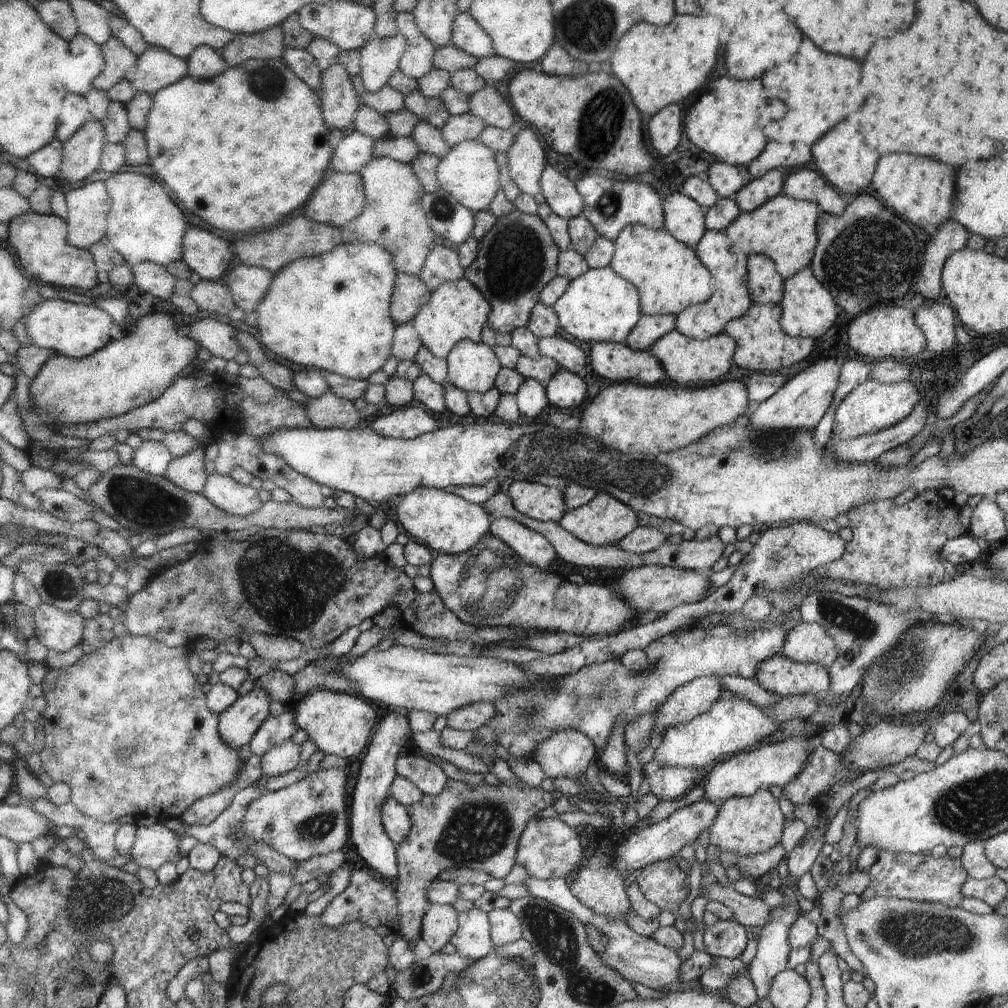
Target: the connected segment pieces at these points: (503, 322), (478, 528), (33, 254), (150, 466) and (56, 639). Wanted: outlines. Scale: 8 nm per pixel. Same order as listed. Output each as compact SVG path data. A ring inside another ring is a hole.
M514 209L510 214L496 219L494 226L479 240L477 259L464 273L464 277L480 288L491 303L487 326L501 333L509 333L513 332L515 328L527 325L532 308L539 302L540 291L558 274L559 252L559 245L555 243L550 229L537 214L529 215Z
M422 487L392 500L404 530L427 547L448 554L466 552L490 533L492 516L478 503L471 503L445 489Z
M30 210L10 223L8 241L19 256L20 266L28 276L52 287L90 290L96 286L96 264L88 248L76 248L67 240L67 221L55 215L41 215Z
M146 439L134 451L131 463L148 474L162 476L172 459L172 454L162 441Z
M40 603L34 609L35 636L49 649L66 652L82 640L84 616L78 611L64 611L55 606Z

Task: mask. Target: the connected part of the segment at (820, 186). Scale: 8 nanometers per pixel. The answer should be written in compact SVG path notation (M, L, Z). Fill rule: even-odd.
M808 166L790 172L784 180L783 192L789 197L801 201L812 201L822 206L823 213L832 213L838 216L846 211L846 198L836 192L829 182L824 182L814 170Z

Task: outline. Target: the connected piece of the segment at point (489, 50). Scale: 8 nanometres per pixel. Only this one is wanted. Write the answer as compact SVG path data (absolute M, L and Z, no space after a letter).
M469 11L456 15L454 38L451 42L464 52L475 57L489 57L495 54L493 42L488 33L472 18Z

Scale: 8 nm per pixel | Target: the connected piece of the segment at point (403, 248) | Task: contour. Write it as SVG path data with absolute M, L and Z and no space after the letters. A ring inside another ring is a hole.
M374 157L357 174L364 176L363 189L366 193L366 206L356 218L346 222L342 227L344 242L367 242L382 245L394 257L398 273L419 276L428 253L434 248L436 234L432 232L433 228L430 226L426 211L421 205L421 198L425 190L412 165L388 157Z

